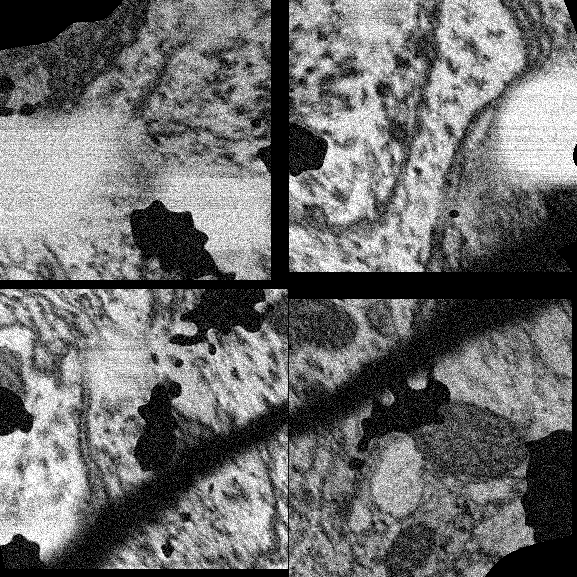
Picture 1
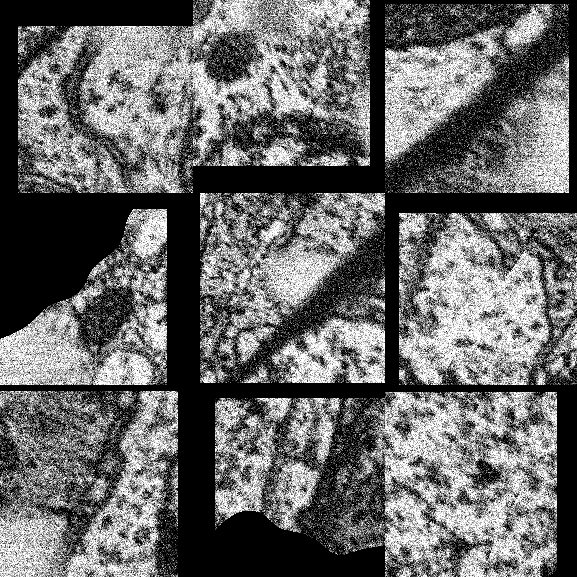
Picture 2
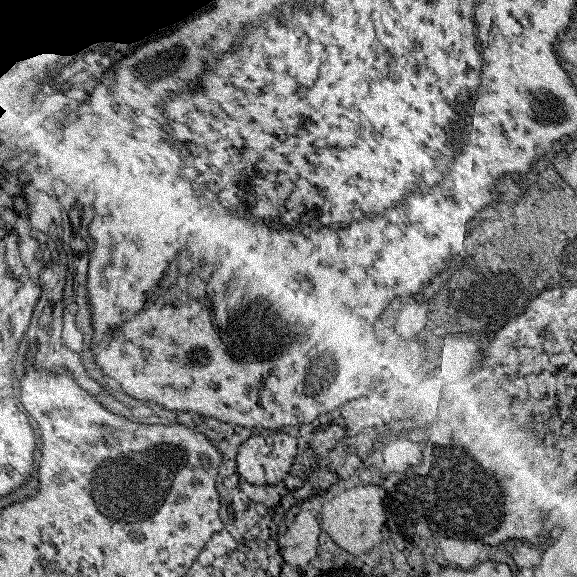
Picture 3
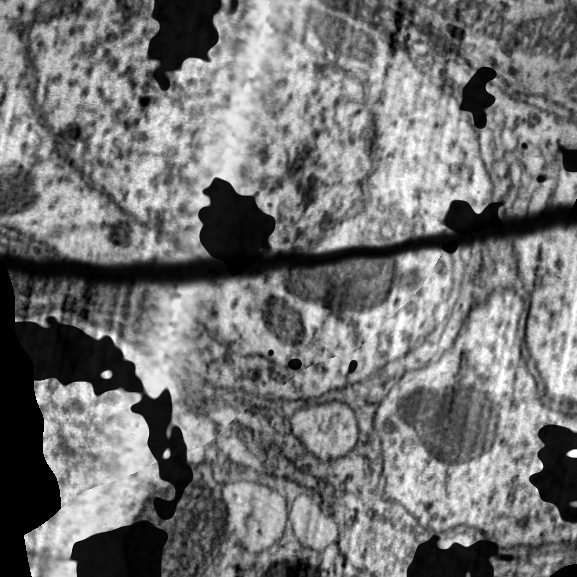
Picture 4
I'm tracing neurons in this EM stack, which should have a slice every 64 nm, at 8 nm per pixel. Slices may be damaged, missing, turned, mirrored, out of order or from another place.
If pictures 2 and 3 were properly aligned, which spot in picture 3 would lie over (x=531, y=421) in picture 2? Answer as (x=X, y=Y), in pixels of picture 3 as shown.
(x=244, y=143)

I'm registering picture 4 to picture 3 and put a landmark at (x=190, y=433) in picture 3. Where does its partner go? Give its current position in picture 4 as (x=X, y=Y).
(x=394, y=387)

